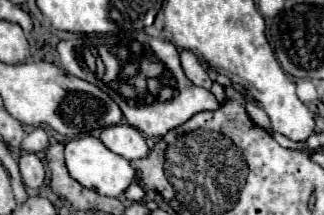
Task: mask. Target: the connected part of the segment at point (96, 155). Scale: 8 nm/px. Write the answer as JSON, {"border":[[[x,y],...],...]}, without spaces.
{"border":[[[80,137],[66,143],[66,165],[70,175],[84,187],[94,189],[106,197],[120,197],[136,179],[136,171],[132,169],[130,161],[112,153],[100,139],[96,137]]]}

